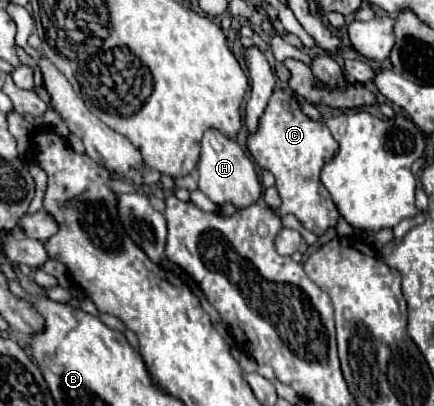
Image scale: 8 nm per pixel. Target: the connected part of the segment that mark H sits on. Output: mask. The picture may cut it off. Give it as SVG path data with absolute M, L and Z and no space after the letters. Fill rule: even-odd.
M208 129L202 137L202 151L198 159L198 189L212 199L216 205L232 203L234 207L242 209L258 201L262 187L250 157L246 157L244 149L238 145L236 139L222 135L218 129Z

